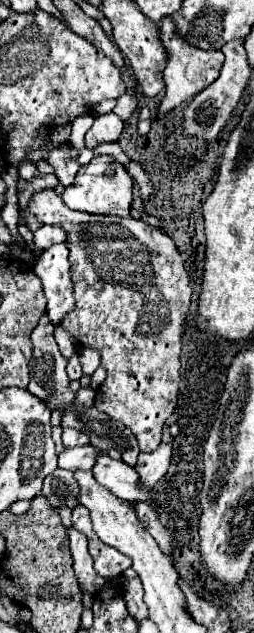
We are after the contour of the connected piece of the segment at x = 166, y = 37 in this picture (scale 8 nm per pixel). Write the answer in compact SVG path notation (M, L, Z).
M164 17L160 23L160 41L166 49L166 67L164 67L164 83L166 83L166 91L164 91L164 97L160 101L160 107L158 107L158 115L160 117L166 117L170 111L174 111L176 107L180 107L182 103L190 101L196 93L200 93L202 89L206 89L210 83L214 83L220 75L220 69L222 69L222 61L224 61L224 55L222 51L202 51L198 47L192 47L188 45L180 35L174 33L174 25L170 21L170 17Z

